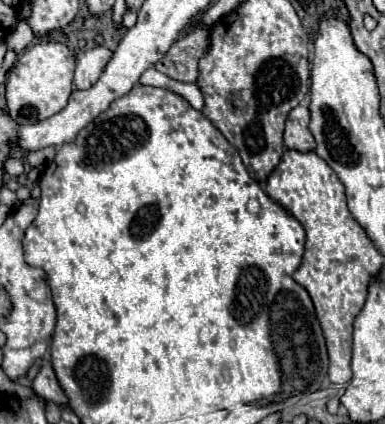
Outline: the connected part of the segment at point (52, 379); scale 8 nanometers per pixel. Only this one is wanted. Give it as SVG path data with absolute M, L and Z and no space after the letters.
M47 359L41 361L41 369L39 369L39 373L37 373L35 381L33 381L33 389L45 401L55 401L57 405L61 405L61 403L67 405L67 397L65 397L61 385L59 385L55 373L53 373L53 367L51 367L51 363Z

